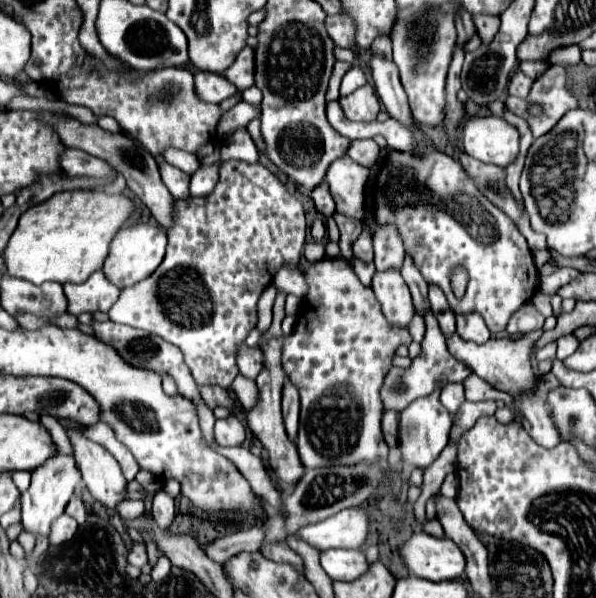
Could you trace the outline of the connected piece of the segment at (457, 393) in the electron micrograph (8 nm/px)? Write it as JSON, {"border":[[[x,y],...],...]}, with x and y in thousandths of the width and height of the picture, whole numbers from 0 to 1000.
{"border":[[[757,640],[757,644],[750,644],[750,647],[740,651],[740,664],[737,667],[740,667],[743,681],[757,694],[763,694],[763,687],[770,684],[770,677],[780,671],[780,651],[777,651],[773,640]]]}

